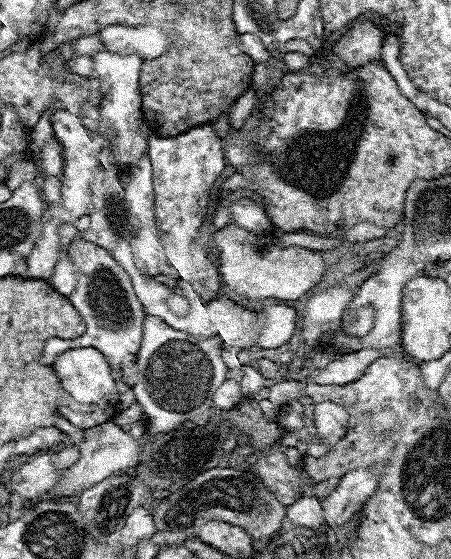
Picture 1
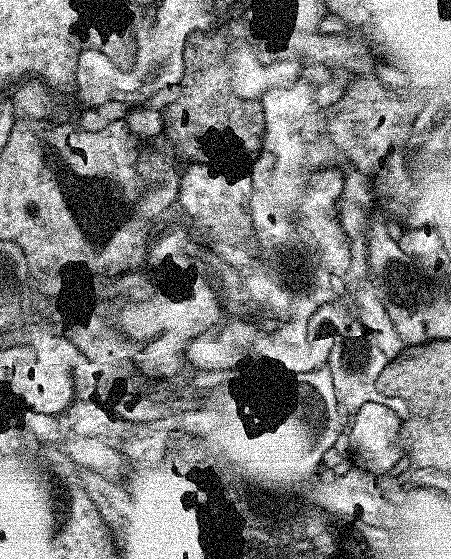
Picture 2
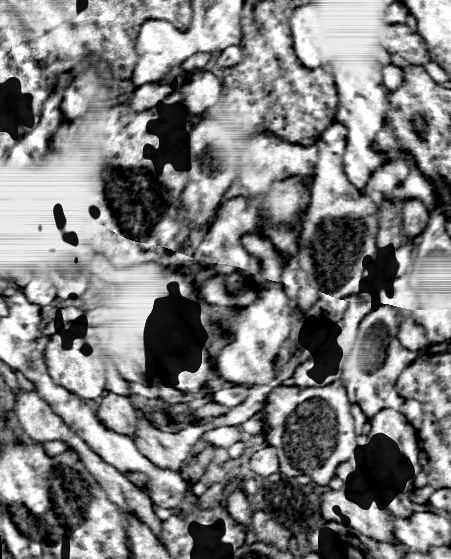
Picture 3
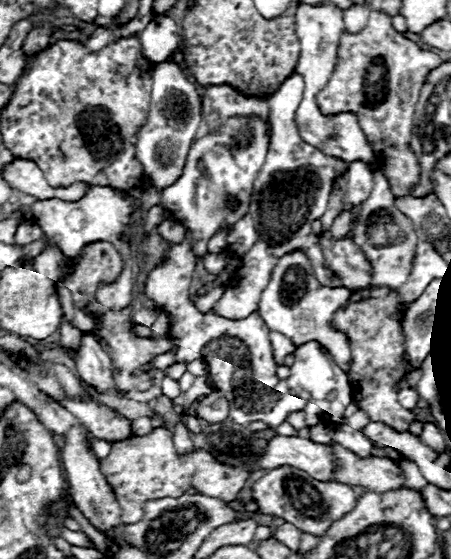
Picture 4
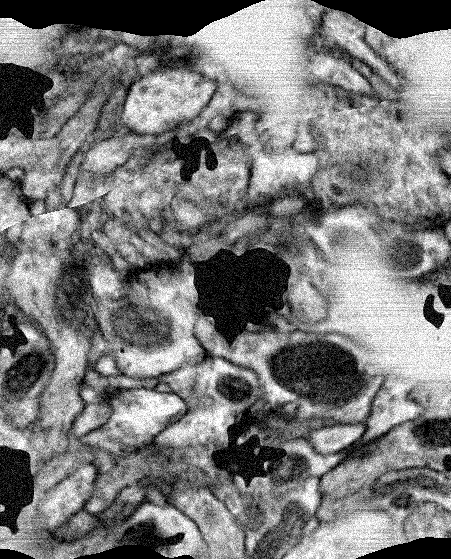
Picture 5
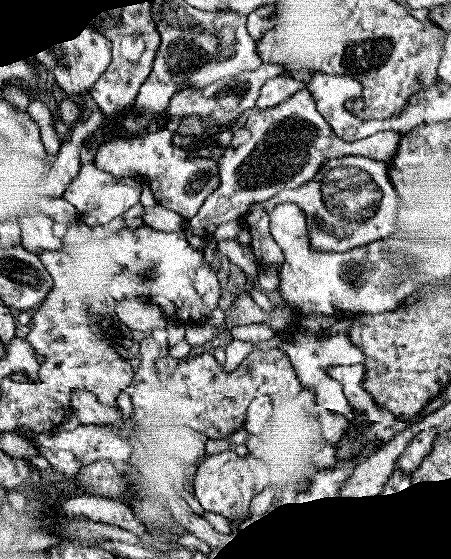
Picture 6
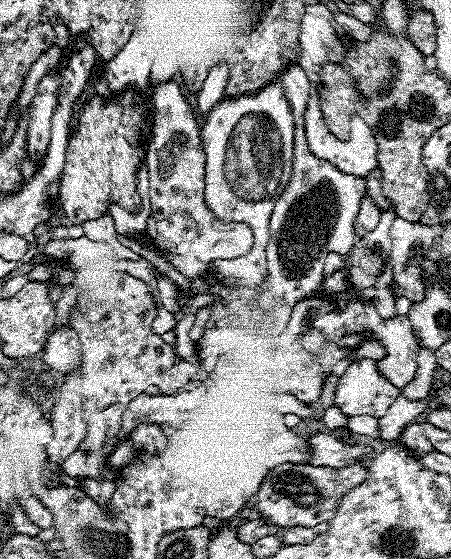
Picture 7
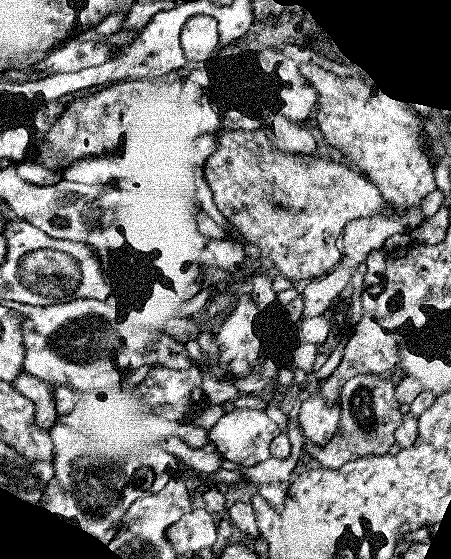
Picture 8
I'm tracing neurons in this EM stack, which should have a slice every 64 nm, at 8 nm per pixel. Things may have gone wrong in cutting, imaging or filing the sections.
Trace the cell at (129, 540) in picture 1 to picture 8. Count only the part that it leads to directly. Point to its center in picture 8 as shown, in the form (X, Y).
(407, 435)

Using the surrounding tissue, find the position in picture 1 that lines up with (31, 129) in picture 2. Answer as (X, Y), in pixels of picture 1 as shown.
(372, 77)

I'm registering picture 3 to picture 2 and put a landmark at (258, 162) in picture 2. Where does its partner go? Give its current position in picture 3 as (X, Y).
(328, 132)

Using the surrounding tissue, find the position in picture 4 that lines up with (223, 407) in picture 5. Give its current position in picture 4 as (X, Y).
(312, 299)

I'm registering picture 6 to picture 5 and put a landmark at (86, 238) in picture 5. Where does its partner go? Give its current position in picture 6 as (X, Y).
(134, 358)

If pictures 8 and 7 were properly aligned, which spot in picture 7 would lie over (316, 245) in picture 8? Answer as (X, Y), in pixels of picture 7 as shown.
(139, 380)

